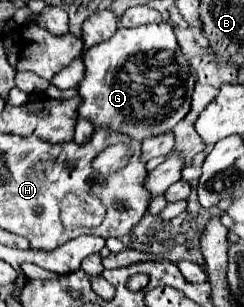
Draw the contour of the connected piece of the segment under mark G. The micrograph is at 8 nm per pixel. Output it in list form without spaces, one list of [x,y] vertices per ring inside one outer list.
[[[169,22],[117,28],[109,40],[89,48],[83,54],[83,62],[87,70],[77,86],[83,98],[79,116],[91,120],[95,126],[111,126],[135,140],[143,140],[173,130],[189,112],[195,80]]]

